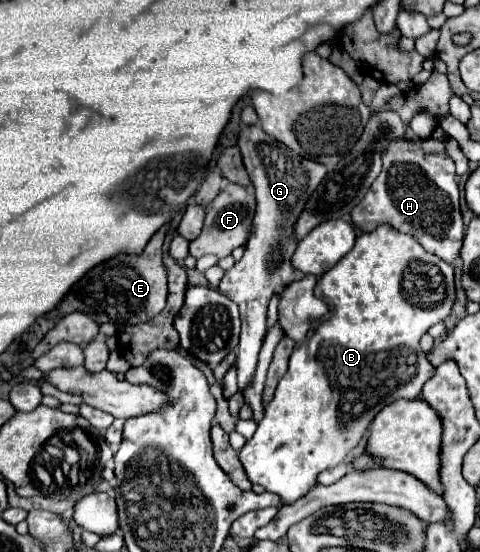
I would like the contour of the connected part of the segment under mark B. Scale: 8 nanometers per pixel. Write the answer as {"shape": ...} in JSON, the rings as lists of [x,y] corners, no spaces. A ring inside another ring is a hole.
{"shape":[[[378,226],[374,232],[362,234],[354,250],[318,280],[316,294],[330,306],[330,314],[294,348],[288,372],[280,380],[272,402],[266,406],[264,420],[240,450],[240,462],[250,482],[262,484],[266,490],[278,494],[284,504],[294,504],[306,496],[316,486],[320,472],[344,462],[386,404],[398,398],[416,398],[424,382],[434,376],[434,366],[426,360],[418,342],[430,326],[442,322],[452,310],[456,298],[454,268],[426,252],[412,236],[390,226]]]}

